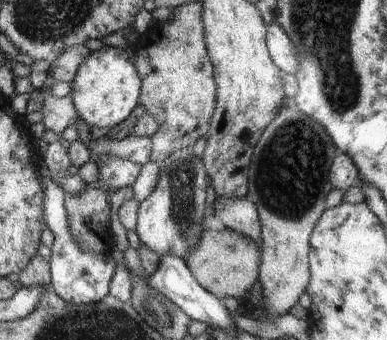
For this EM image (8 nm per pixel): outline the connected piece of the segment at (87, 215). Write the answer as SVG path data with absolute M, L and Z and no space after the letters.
M106 158L100 160L100 168L98 168L98 176L100 176L100 184L98 186L86 186L86 190L82 192L82 196L72 196L72 194L66 194L66 212L68 212L68 220L70 220L70 226L72 226L72 232L92 250L96 252L102 252L106 254L108 248L106 246L98 246L102 242L108 240L108 234L102 234L102 232L92 232L92 230L84 230L84 224L88 226L90 222L96 222L96 224L104 224L106 222L106 200L104 200L104 188L106 186L112 186L112 188L120 188L120 186L134 186L134 182L138 182L138 174L140 172L140 166L142 164L134 164L134 162L128 162L128 160L118 160L118 158Z

